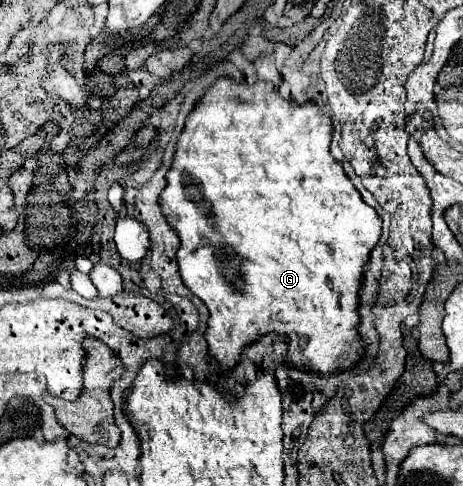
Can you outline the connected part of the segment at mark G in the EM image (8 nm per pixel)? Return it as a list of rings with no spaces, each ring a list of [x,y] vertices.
[[[220,79],[216,85],[212,85],[206,91],[206,95],[198,101],[198,105],[192,109],[192,113],[186,119],[186,127],[176,145],[172,169],[166,175],[168,185],[160,195],[160,205],[168,223],[178,231],[182,241],[178,249],[178,265],[180,265],[182,281],[196,297],[200,297],[206,303],[210,311],[208,329],[206,329],[208,351],[222,365],[222,369],[226,369],[226,377],[240,363],[242,349],[262,341],[270,333],[286,339],[288,343],[286,363],[290,367],[298,367],[310,373],[316,371],[316,373],[328,375],[328,373],[352,369],[364,357],[366,343],[362,341],[358,333],[360,287],[362,287],[364,271],[370,261],[370,251],[376,247],[382,233],[382,219],[368,203],[362,201],[360,193],[356,191],[352,181],[346,177],[342,165],[330,155],[330,141],[332,141],[332,121],[328,115],[320,111],[318,105],[314,103],[296,105],[294,101],[284,101],[278,89],[272,83],[264,83],[264,81],[248,87],[246,83],[236,83],[232,79]]]

